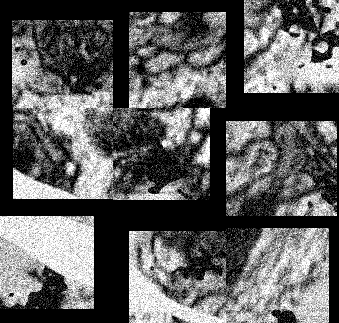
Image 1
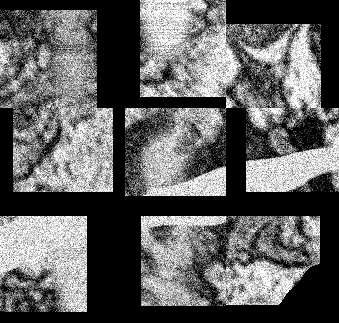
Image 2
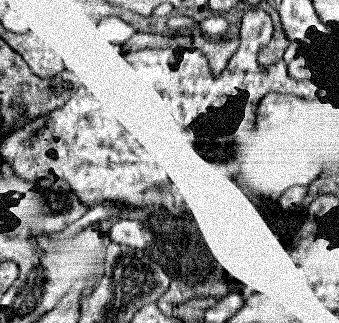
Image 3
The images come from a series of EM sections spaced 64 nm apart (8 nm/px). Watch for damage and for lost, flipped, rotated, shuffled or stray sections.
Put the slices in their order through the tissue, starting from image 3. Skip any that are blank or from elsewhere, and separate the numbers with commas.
3, 2, 1

